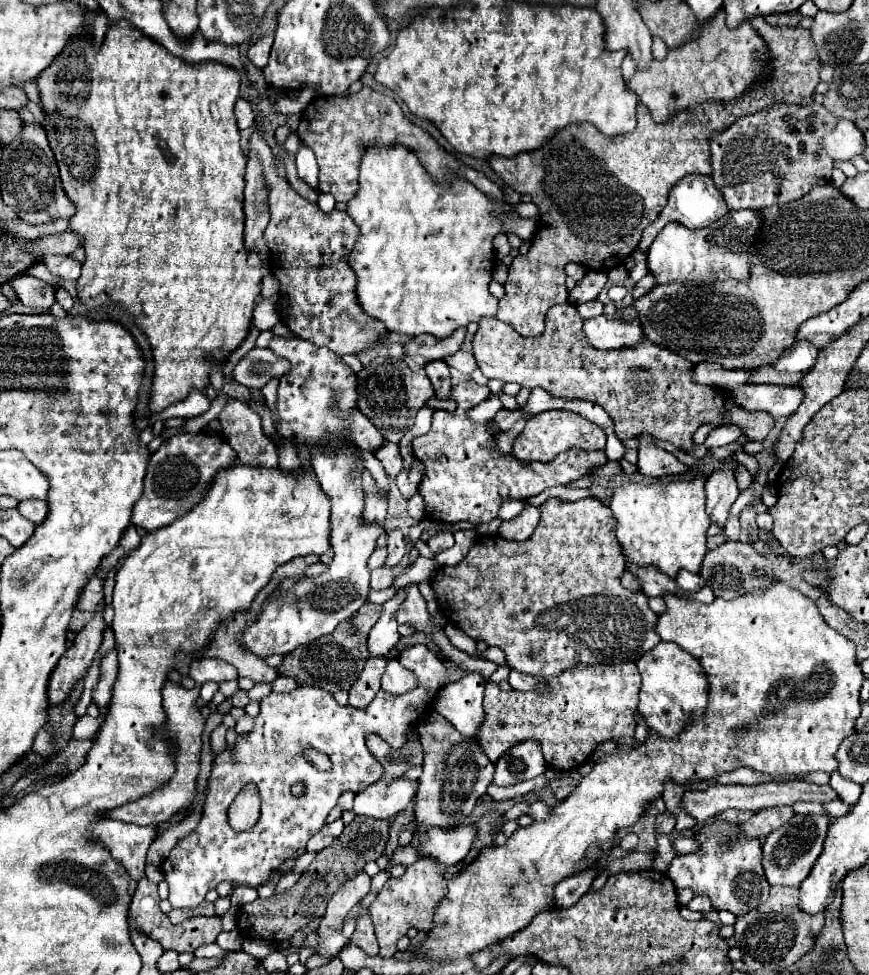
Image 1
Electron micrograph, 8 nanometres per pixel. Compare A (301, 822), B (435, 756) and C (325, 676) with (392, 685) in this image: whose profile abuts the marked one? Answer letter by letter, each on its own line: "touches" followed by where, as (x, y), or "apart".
A: touches (412, 673)
B: apart
C: apart

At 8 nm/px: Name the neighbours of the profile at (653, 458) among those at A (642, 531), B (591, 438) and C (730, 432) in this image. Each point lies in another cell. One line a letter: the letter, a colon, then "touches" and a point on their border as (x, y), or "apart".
A: touches (652, 478)
B: apart
C: apart

